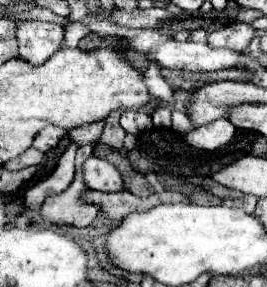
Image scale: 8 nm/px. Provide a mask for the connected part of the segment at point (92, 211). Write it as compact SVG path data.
M77 172L75 180L71 182L71 186L69 186L65 192L55 194L55 196L49 196L49 198L41 204L39 214L41 214L43 220L49 222L49 224L57 224L57 226L63 226L63 224L65 224L65 226L73 226L73 228L87 228L87 226L97 218L99 208L93 206L93 204L85 204L85 202L81 200L83 192L87 192L87 186L83 184L83 178L81 178L79 172Z

